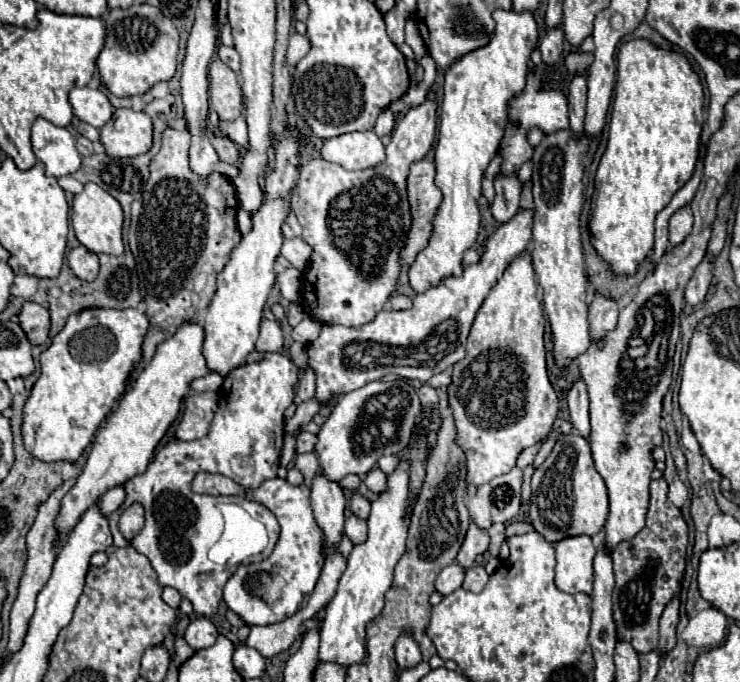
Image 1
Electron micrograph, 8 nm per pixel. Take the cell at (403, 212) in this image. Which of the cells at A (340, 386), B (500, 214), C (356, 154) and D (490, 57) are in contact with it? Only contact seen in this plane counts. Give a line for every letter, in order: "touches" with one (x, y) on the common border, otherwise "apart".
A: touches (356, 326)
B: apart
C: touches (354, 170)
D: touches (436, 132)

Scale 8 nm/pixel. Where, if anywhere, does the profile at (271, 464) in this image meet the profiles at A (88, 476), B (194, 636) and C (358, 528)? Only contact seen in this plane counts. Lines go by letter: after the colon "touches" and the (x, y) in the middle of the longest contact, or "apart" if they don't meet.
A: touches (141, 473)
B: touches (203, 616)
C: apart

